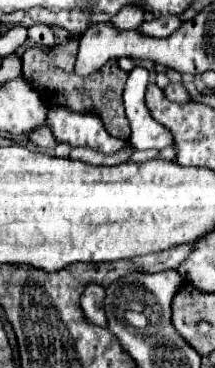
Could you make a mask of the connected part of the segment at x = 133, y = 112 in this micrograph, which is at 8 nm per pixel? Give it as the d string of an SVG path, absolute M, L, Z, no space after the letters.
M135 67L125 83L125 111L131 123L129 143L135 149L163 149L173 145L173 133L157 123L145 105L145 91L149 85L149 71Z

